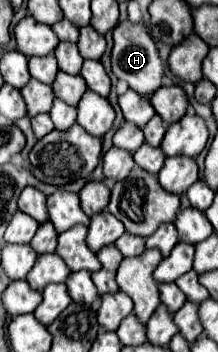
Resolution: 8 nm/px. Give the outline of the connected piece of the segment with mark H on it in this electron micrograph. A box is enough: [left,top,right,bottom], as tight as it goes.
[112,20,164,96]

